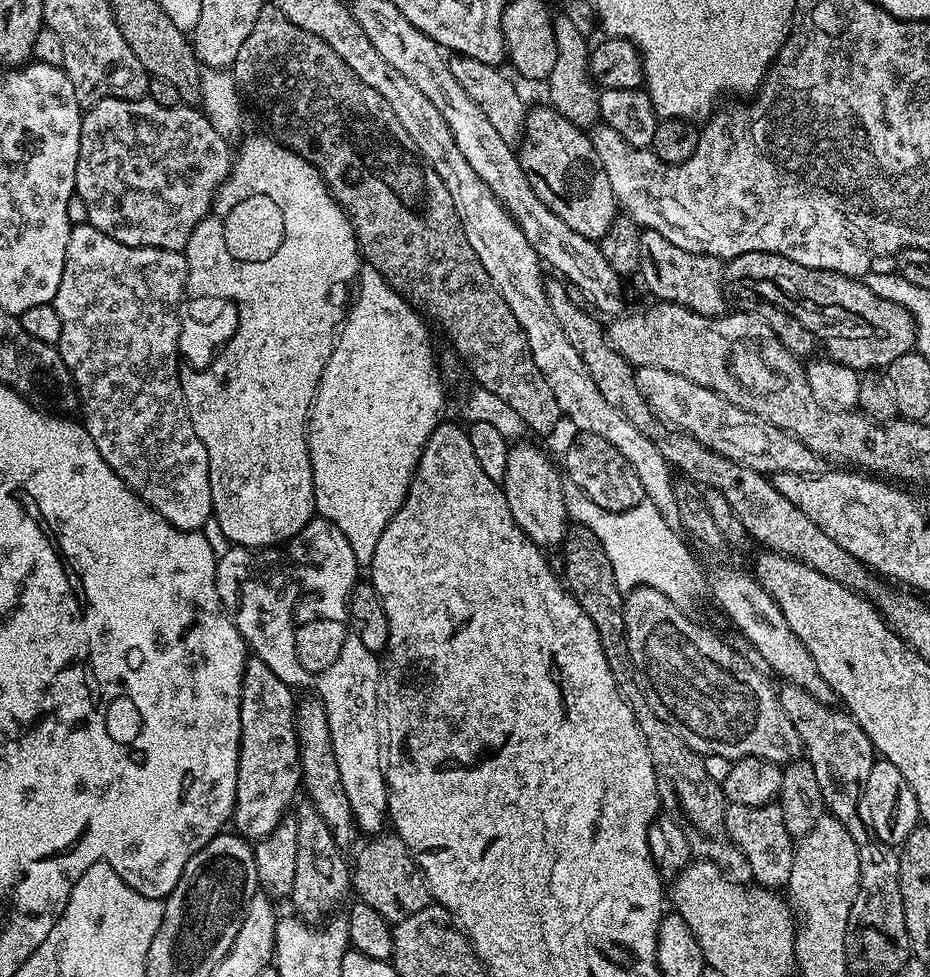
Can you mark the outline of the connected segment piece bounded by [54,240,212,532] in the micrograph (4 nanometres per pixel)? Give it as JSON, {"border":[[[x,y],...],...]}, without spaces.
{"border":[[[111,241],[112,260],[104,252],[95,256],[92,252],[84,252],[81,256],[69,254],[62,270],[62,282],[58,286],[57,294],[54,299],[54,306],[62,319],[70,318],[77,327],[88,330],[90,335],[90,348],[86,354],[86,366],[78,366],[74,369],[79,383],[86,382],[92,384],[92,396],[95,397],[95,404],[98,411],[104,415],[104,420],[96,420],[90,424],[92,437],[102,454],[102,458],[108,464],[110,470],[114,470],[116,479],[123,482],[134,496],[139,496],[142,501],[149,504],[162,518],[166,518],[175,528],[181,528],[183,532],[194,532],[203,529],[204,523],[209,523],[212,516],[212,495],[210,494],[210,474],[208,473],[208,459],[206,458],[206,446],[202,446],[202,438],[194,434],[192,417],[186,407],[186,396],[184,400],[184,388],[180,385],[180,376],[176,370],[176,355],[180,352],[180,317],[178,309],[184,294],[184,284],[190,279],[190,269],[188,266],[187,255],[174,252],[172,250],[158,250],[156,248],[132,248],[132,260],[124,260],[126,248],[122,242]]]}

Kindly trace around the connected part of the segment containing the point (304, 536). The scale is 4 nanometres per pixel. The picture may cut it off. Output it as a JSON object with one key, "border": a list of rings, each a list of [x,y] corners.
{"border":[[[318,514],[313,515],[312,520],[306,522],[306,526],[298,530],[298,534],[294,534],[294,538],[285,540],[278,560],[284,564],[290,562],[290,574],[302,576],[298,584],[302,584],[302,590],[306,590],[306,594],[316,596],[318,612],[338,618],[338,606],[332,604],[348,606],[348,596],[358,582],[358,565],[354,550],[350,550],[350,542],[346,542],[346,534],[342,534],[342,530],[338,530],[338,526],[334,526],[334,522],[329,520],[320,524],[322,519]]]}

